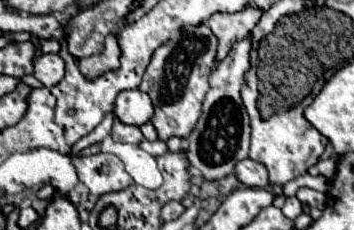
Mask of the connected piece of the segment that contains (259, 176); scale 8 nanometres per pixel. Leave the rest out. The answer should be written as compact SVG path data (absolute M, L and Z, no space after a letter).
M245 158L235 166L235 176L245 186L253 186L253 188L265 188L269 184L267 168L251 158Z

